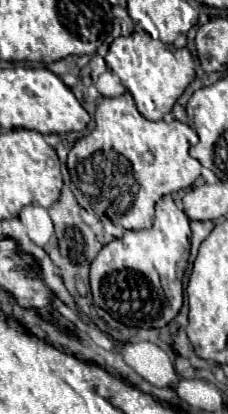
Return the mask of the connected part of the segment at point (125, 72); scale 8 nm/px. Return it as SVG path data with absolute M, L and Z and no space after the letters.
M132 33L112 41L106 53L108 67L122 79L122 85L132 93L138 111L148 121L160 121L172 111L178 97L194 79L194 57L185 47L174 49L162 41L154 41L148 33Z

